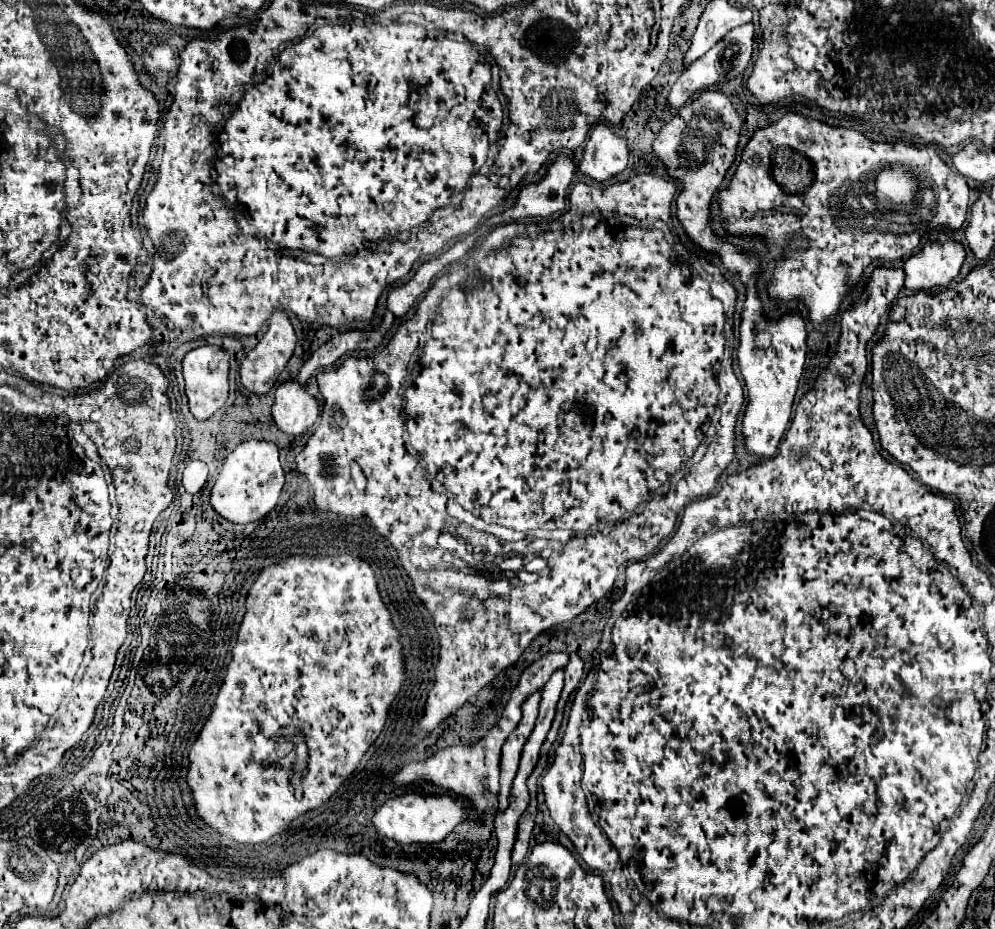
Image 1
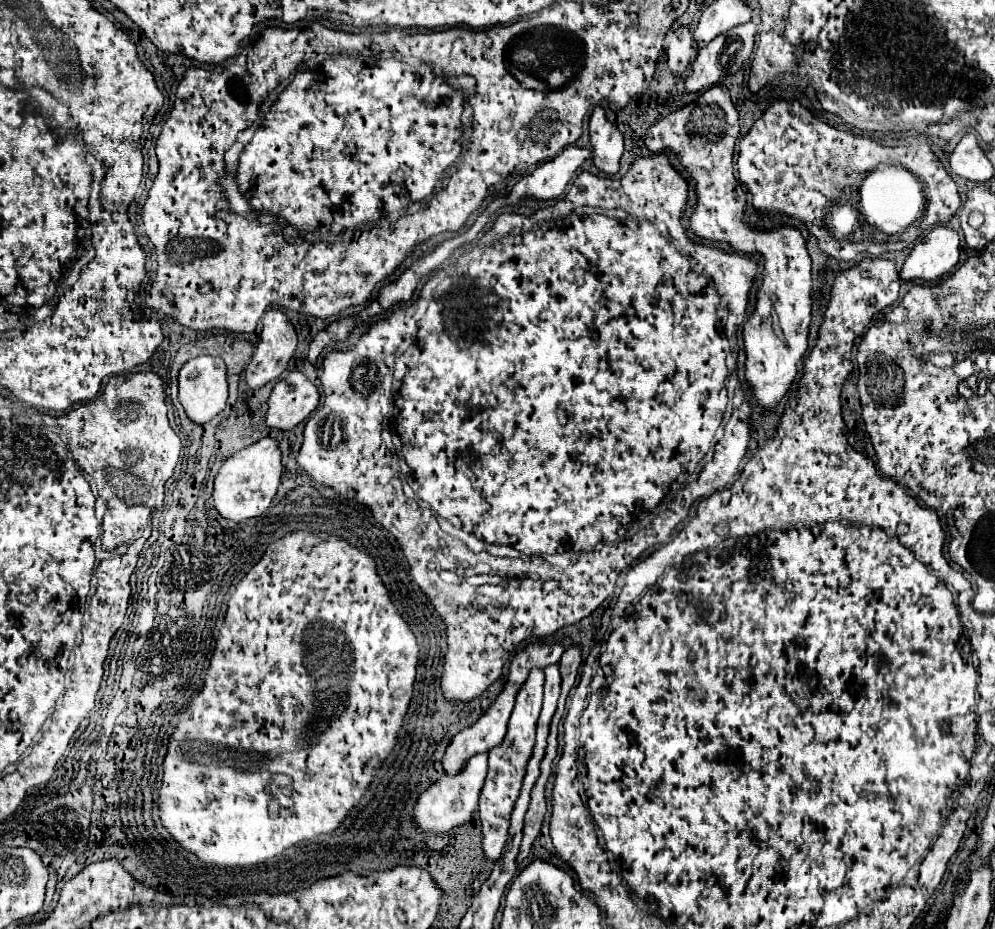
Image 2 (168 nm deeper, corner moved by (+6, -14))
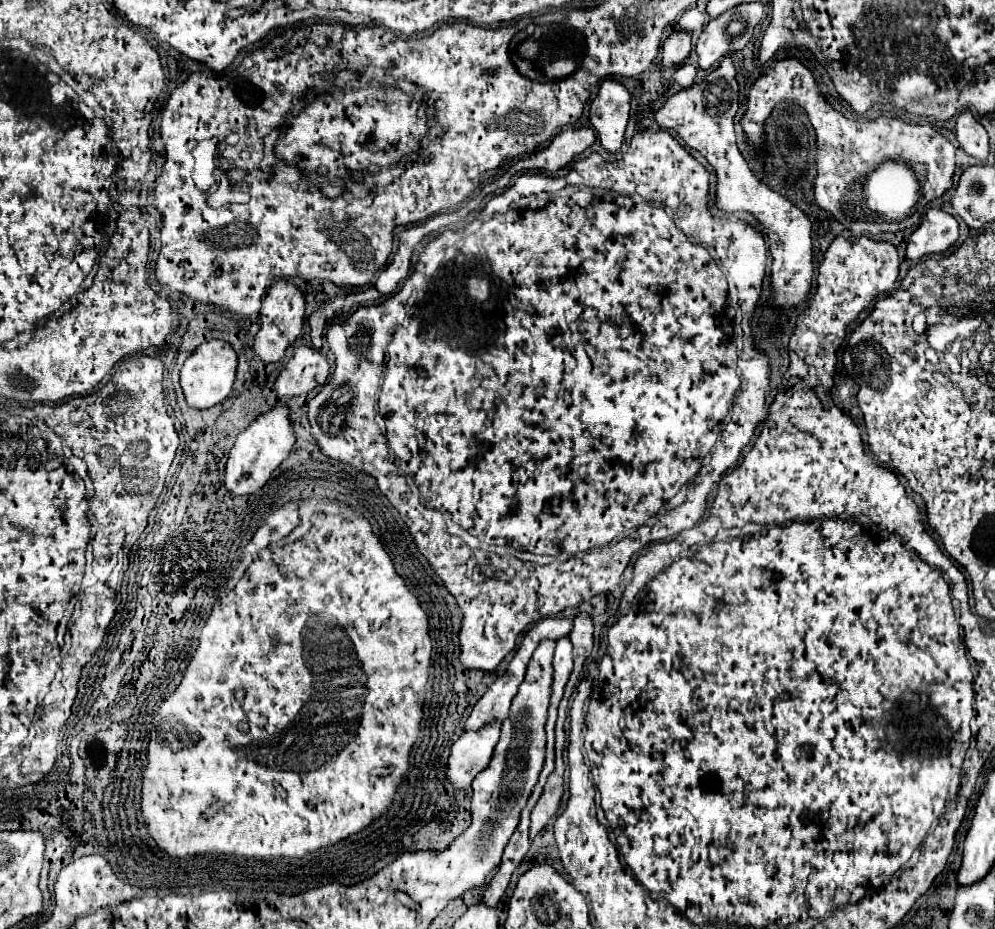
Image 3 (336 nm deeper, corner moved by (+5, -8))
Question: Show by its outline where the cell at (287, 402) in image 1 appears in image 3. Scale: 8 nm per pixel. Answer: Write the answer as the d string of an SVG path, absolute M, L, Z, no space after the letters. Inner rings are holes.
M295 346L293 358L279 372L275 390L279 398L291 398L319 390L329 376L329 362L325 354L311 346Z

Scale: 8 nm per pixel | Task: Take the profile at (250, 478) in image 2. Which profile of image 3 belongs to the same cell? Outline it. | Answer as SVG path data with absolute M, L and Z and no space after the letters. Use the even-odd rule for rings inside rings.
M277 404L275 408L259 414L239 436L229 452L227 468L225 468L225 486L233 494L253 494L263 488L263 484L271 478L273 470L289 456L293 444L295 444L295 434L291 428L291 410L287 406Z

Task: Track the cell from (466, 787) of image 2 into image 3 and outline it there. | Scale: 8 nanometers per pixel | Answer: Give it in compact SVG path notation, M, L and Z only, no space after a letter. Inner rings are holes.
M491 722L475 732L463 732L461 738L453 744L447 762L447 778L457 788L471 786L473 778L487 768L493 748L499 742L499 730L501 724Z

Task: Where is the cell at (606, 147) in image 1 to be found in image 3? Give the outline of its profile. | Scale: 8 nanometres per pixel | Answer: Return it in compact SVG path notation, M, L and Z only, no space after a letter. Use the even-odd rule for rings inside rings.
M605 80L591 102L589 120L601 144L609 152L617 152L623 144L625 126L631 110L631 94L617 80Z

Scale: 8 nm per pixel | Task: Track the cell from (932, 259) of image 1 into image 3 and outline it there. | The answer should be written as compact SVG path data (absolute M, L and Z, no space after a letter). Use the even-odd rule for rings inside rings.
M933 206L925 212L921 224L909 238L907 244L907 258L921 260L927 254L945 252L959 236L957 220L947 214L945 210Z

